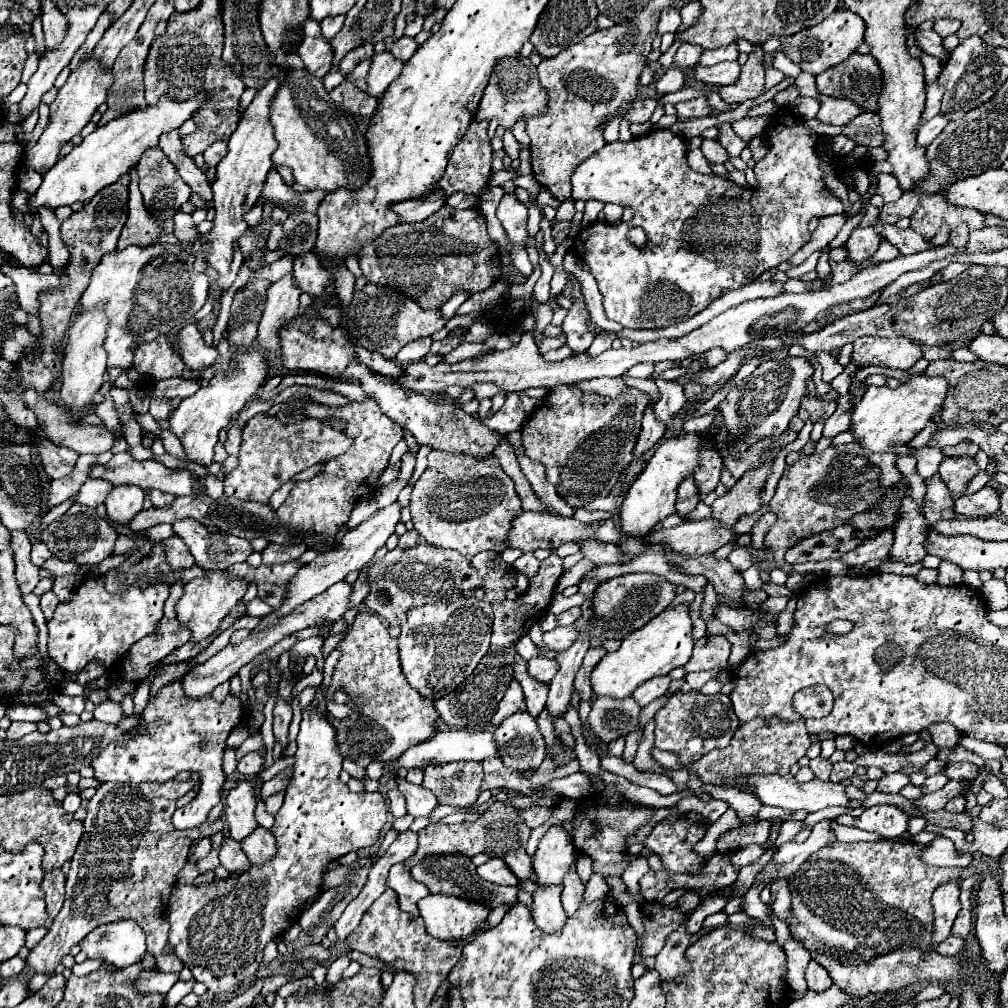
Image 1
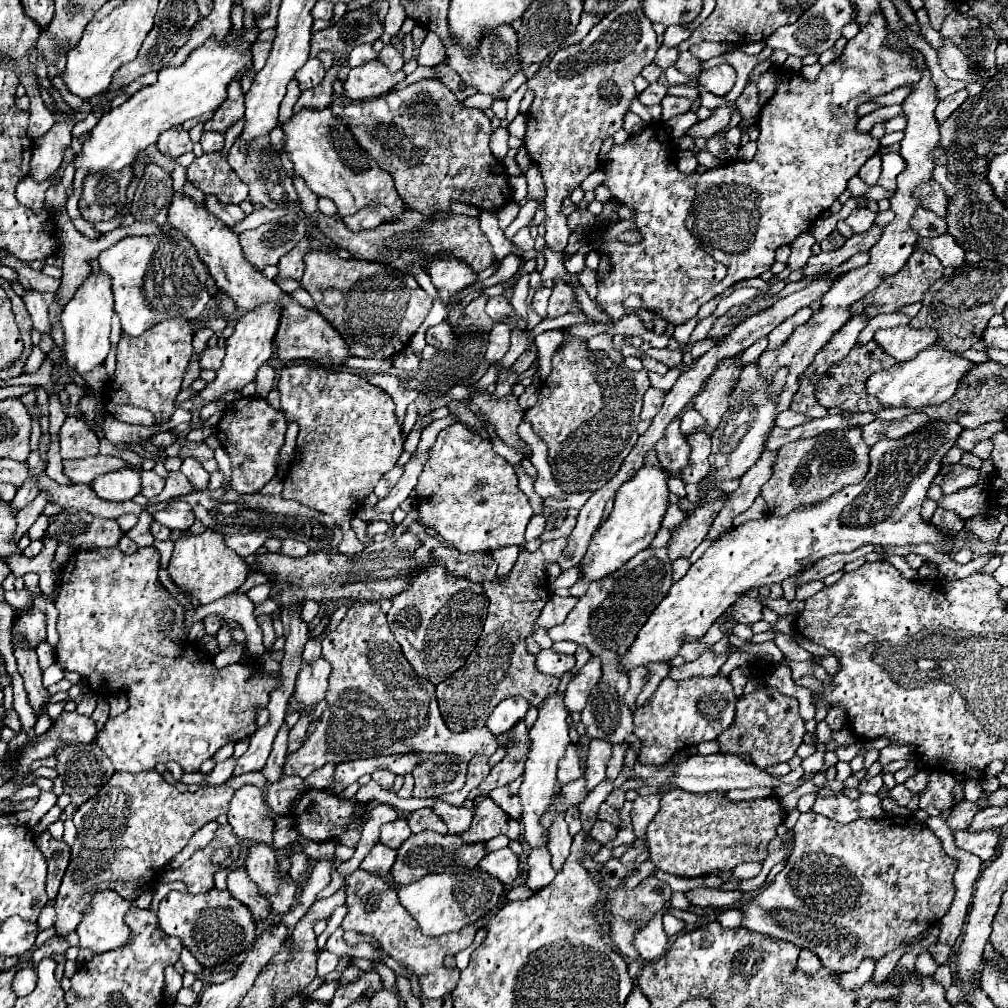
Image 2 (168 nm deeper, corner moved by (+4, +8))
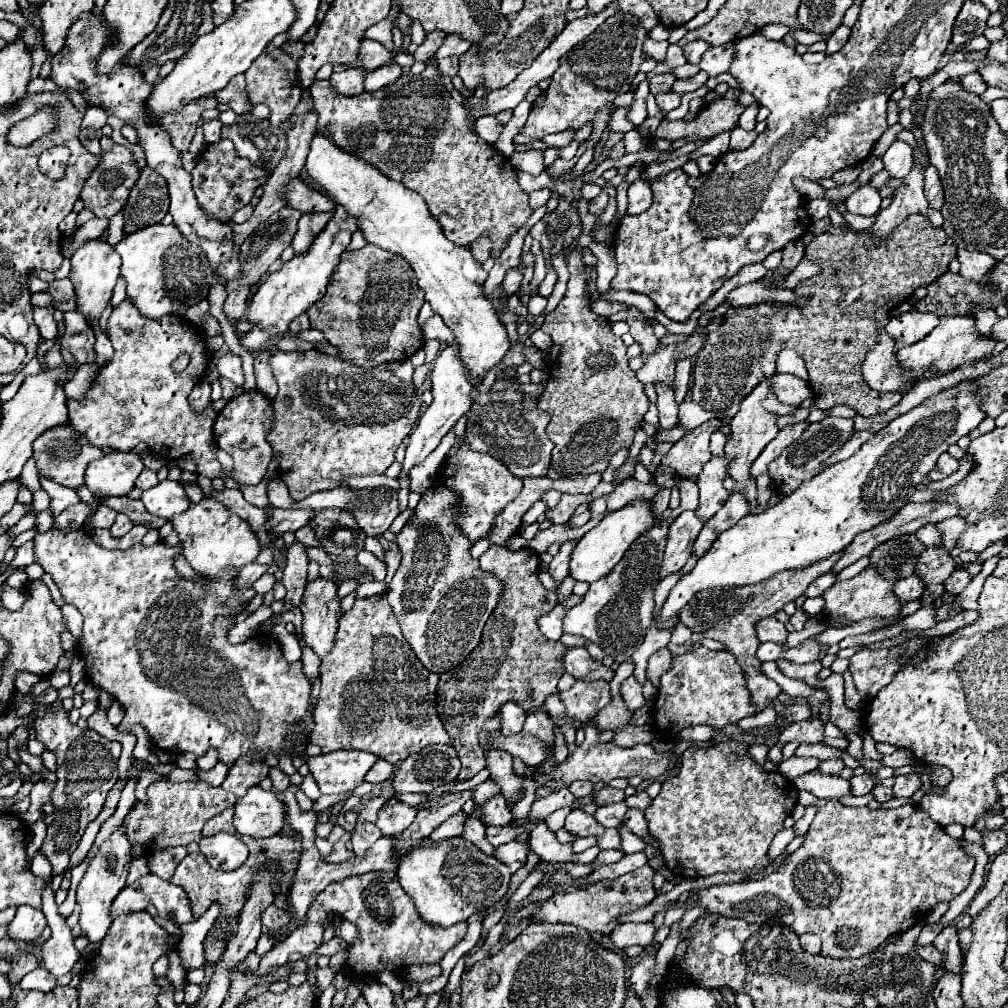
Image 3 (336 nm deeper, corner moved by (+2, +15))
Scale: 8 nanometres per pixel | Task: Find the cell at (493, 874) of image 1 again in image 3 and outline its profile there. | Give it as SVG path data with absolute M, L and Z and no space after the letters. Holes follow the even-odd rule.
M512 841L512 843L504 843L504 845L496 847L496 857L498 857L502 863L506 863L512 873L516 873L516 871L526 863L528 851L530 851L530 847L528 847L526 843Z

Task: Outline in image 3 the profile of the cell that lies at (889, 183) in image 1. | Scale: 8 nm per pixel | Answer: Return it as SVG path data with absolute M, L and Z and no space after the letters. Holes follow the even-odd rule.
M894 141L890 149L882 155L886 171L892 173L892 177L902 179L912 169L912 147L904 141Z

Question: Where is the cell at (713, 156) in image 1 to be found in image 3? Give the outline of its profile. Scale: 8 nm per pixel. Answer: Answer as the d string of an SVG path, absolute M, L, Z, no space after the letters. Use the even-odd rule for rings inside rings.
M720 97L710 103L704 103L696 119L692 121L662 121L662 125L656 131L656 137L666 141L686 139L690 143L708 141L718 133L736 129L742 111L744 107L736 99Z

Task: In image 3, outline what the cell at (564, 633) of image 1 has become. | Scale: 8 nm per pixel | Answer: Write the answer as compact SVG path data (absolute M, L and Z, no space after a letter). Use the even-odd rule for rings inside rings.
M656 525L644 531L634 541L634 545L628 547L620 563L606 577L590 585L582 603L568 609L564 617L564 631L586 637L618 663L626 661L644 641L646 631L652 625L650 621L654 611L654 589L658 585L658 571L664 555L666 533L668 527L664 525Z

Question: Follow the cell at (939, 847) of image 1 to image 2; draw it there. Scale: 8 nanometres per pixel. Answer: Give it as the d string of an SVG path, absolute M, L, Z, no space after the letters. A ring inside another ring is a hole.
M992 830L976 832L976 834L954 832L954 842L956 842L956 846L960 850L976 854L986 862L986 860L990 860L994 856L994 850L996 850L996 844L998 844L998 834L992 832Z

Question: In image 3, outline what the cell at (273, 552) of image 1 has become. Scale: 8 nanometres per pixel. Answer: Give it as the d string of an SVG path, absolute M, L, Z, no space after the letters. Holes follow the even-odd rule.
M310 527L298 529L294 535L296 535L296 541L304 543L306 547L318 547L318 537L316 537L316 533Z

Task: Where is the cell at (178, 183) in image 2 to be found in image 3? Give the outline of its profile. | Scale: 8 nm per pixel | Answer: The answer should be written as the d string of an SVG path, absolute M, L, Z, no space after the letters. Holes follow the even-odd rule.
M202 97L200 101L192 101L192 105L186 105L180 113L164 113L164 117L160 117L162 127L172 135L172 145L180 153L188 151L188 145L198 127L200 113L204 109L216 107L216 103L218 101L214 97Z

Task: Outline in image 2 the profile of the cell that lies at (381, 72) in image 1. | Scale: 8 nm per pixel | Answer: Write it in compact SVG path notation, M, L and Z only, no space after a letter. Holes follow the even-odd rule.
M374 58L354 70L350 70L344 82L344 94L350 100L368 100L390 92L400 80L404 80L404 70L390 72L380 58Z

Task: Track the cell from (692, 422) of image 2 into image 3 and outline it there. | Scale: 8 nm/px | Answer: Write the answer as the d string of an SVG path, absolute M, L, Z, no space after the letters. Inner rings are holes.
M722 431L712 433L712 439L710 439L710 453L712 453L712 455L724 455L724 443L726 443L726 437L722 435Z

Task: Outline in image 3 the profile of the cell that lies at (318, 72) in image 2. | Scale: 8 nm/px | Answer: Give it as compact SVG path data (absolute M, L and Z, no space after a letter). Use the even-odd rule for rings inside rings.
M430 63L420 75L402 75L392 85L380 89L380 93L340 97L328 81L314 81L310 91L314 111L318 113L316 133L328 133L332 143L346 153L376 165L376 169L380 169L388 179L422 195L432 217L442 225L444 235L452 243L468 245L480 235L488 235L494 243L490 257L498 259L508 243L508 237L514 235L532 215L528 195L516 183L516 173L512 171L510 161L472 131L472 121L468 119L466 109L448 95L440 75L436 75L436 63Z

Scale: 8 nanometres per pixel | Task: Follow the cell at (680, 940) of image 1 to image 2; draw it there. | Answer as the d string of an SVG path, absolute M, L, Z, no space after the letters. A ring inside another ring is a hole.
M664 910L654 916L654 920L650 920L650 924L646 924L642 930L636 932L634 936L634 946L640 952L640 956L648 962L658 960L666 954L668 950L668 934L664 932L662 919Z

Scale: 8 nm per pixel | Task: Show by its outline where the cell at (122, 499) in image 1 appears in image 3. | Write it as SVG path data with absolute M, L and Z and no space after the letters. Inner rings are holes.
M110 451L86 469L86 487L98 497L128 495L144 469L142 459L128 451Z

